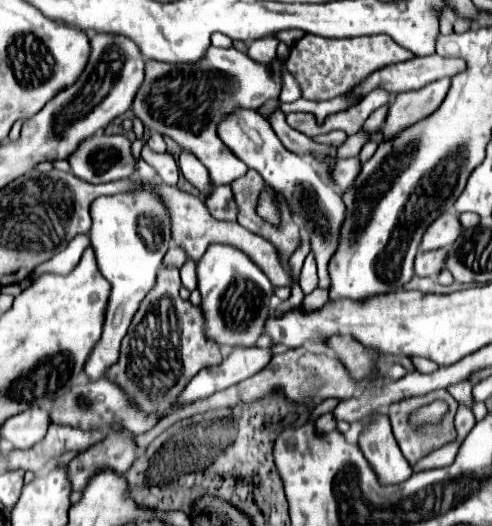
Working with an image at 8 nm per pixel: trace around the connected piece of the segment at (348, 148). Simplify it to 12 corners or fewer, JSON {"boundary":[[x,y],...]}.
{"boundary":[[364,130],[348,136],[348,140],[338,148],[340,158],[358,156],[360,148],[384,136],[378,130],[376,134],[368,134]]}

